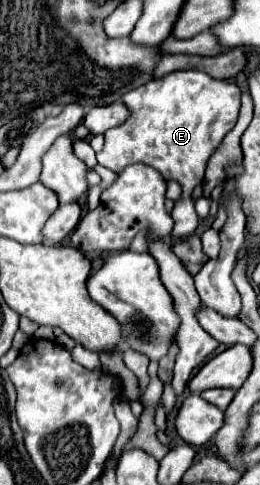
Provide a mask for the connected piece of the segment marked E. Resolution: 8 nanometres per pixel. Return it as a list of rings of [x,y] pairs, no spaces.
[[[177,70],[161,80],[151,80],[121,96],[129,108],[129,118],[105,132],[105,146],[97,162],[115,174],[121,168],[143,162],[157,168],[165,180],[175,180],[183,188],[181,200],[173,208],[173,238],[191,236],[199,224],[191,192],[203,182],[207,162],[221,144],[223,136],[235,126],[241,106],[241,90],[227,80],[211,78],[201,70]]]

